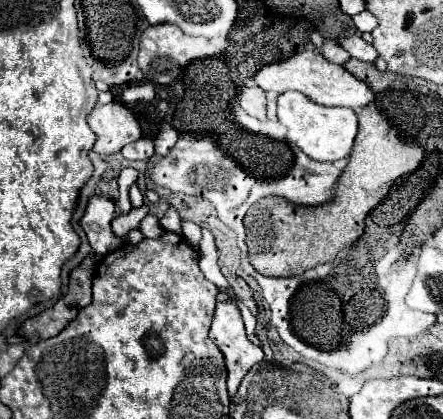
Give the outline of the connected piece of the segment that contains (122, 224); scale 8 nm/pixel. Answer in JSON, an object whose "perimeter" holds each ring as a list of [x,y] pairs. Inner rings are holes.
{"perimeter":[[[142,205],[140,209],[132,209],[128,215],[118,215],[112,221],[112,233],[116,237],[124,237],[130,229],[136,229],[146,215],[148,215],[148,207],[146,205]]]}

